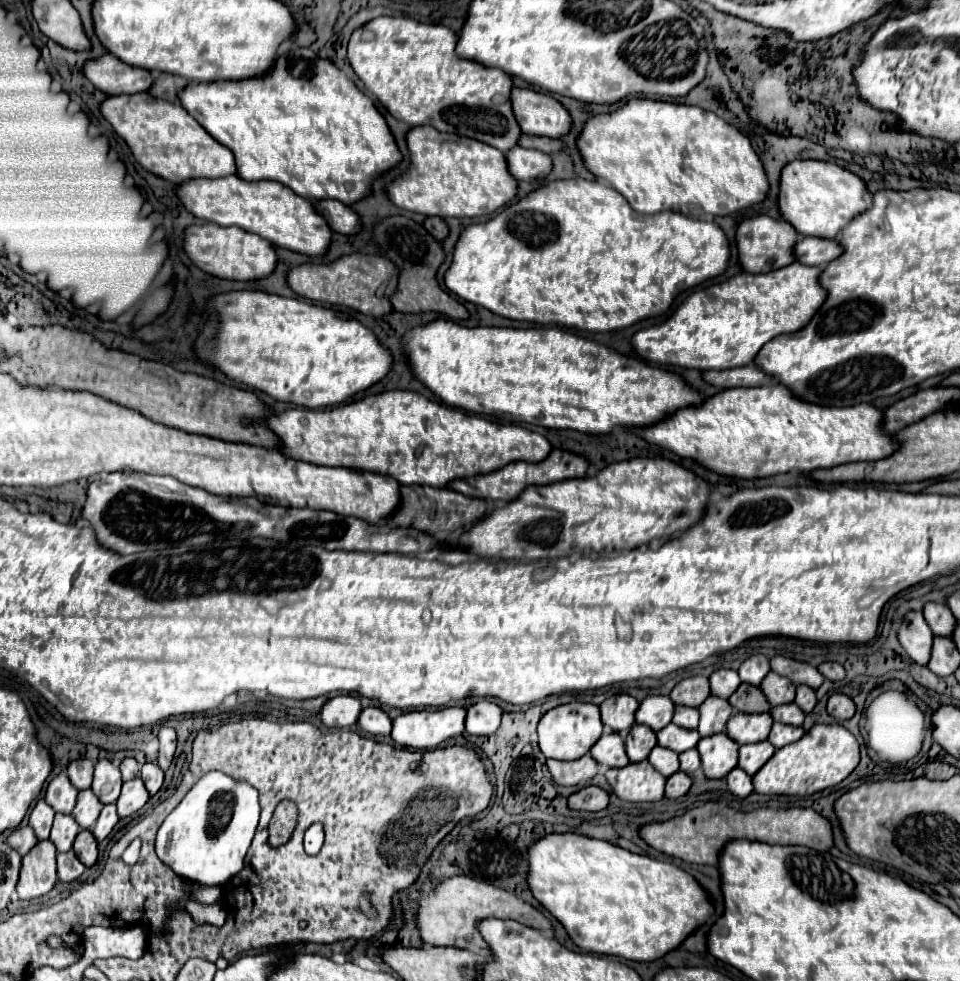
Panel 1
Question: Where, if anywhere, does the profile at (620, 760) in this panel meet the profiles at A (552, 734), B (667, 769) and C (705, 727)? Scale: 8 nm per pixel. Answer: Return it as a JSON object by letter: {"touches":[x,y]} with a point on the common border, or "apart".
{"A":{"touches":[596,742]},"B":"apart","C":"apart"}

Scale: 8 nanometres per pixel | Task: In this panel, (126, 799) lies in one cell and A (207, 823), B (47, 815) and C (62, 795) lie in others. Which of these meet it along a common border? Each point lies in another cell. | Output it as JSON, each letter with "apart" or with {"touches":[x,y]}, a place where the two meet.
{"A":"apart","B":"apart","C":"apart"}

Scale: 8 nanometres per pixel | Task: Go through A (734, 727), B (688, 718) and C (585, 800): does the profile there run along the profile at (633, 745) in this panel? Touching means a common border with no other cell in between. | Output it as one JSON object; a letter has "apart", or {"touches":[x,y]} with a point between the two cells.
{"A":"apart","B":"apart","C":"apart"}

